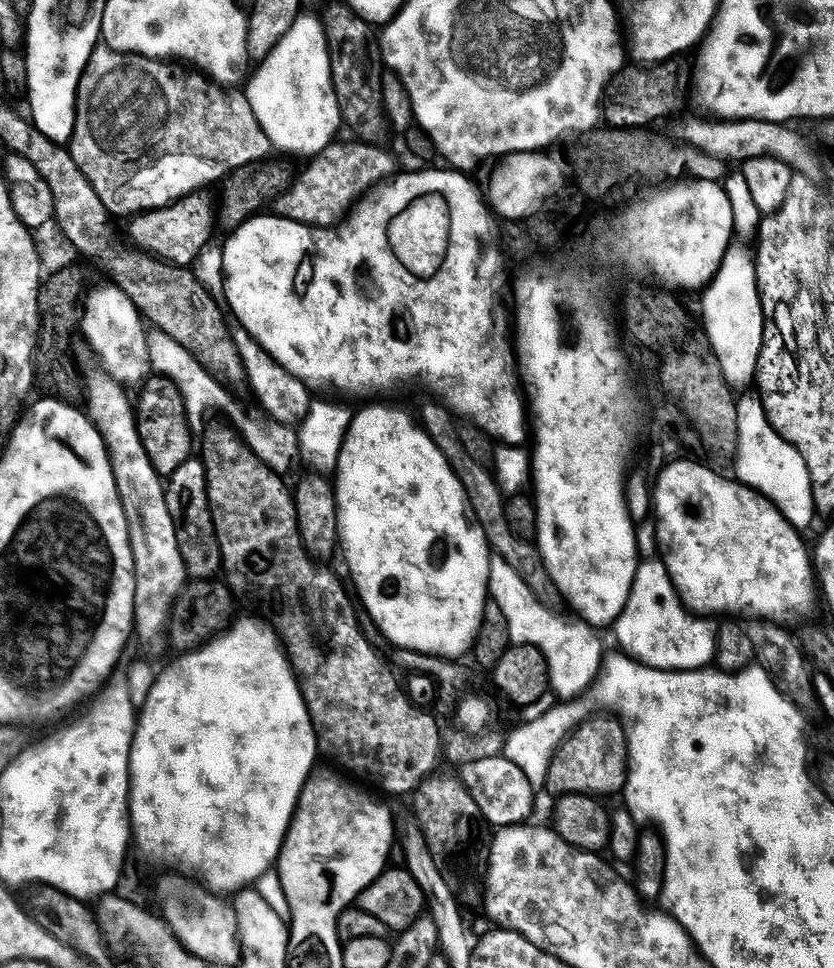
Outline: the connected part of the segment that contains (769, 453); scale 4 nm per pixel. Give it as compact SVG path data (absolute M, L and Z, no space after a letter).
M748 404L745 408L743 405L736 417L739 483L751 486L765 500L772 501L793 528L805 530L804 528L811 526L812 516L817 515L816 503L812 497L810 470L802 454L798 454L798 450L782 439L774 426L770 426L769 409L761 404Z

